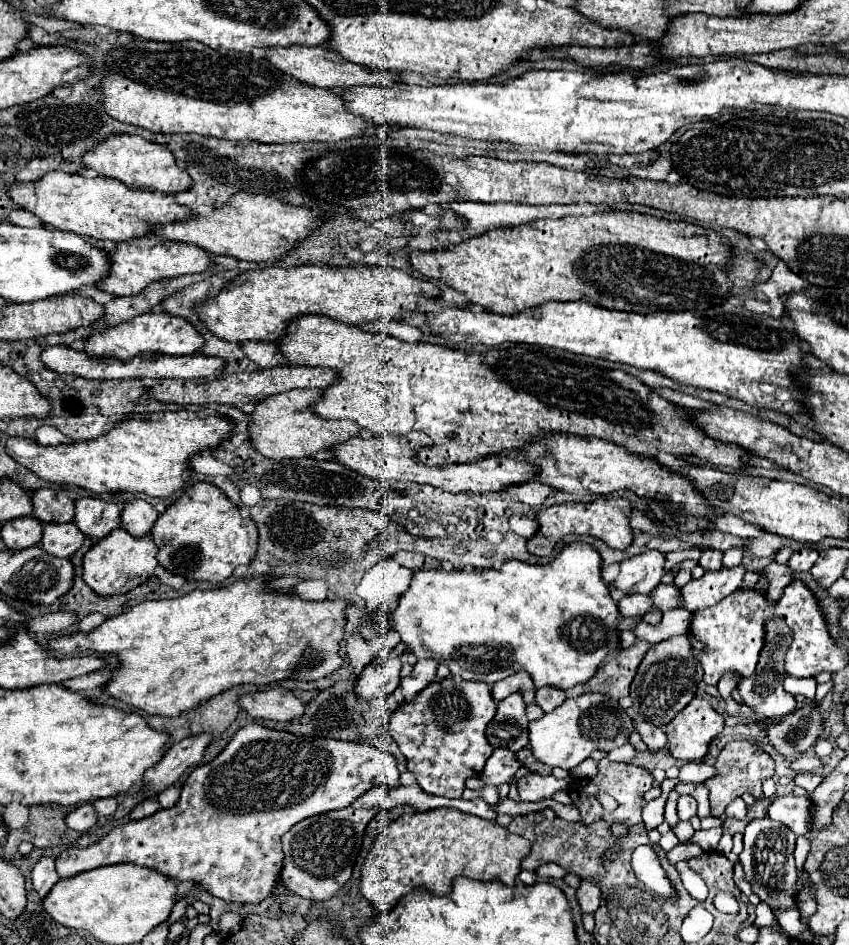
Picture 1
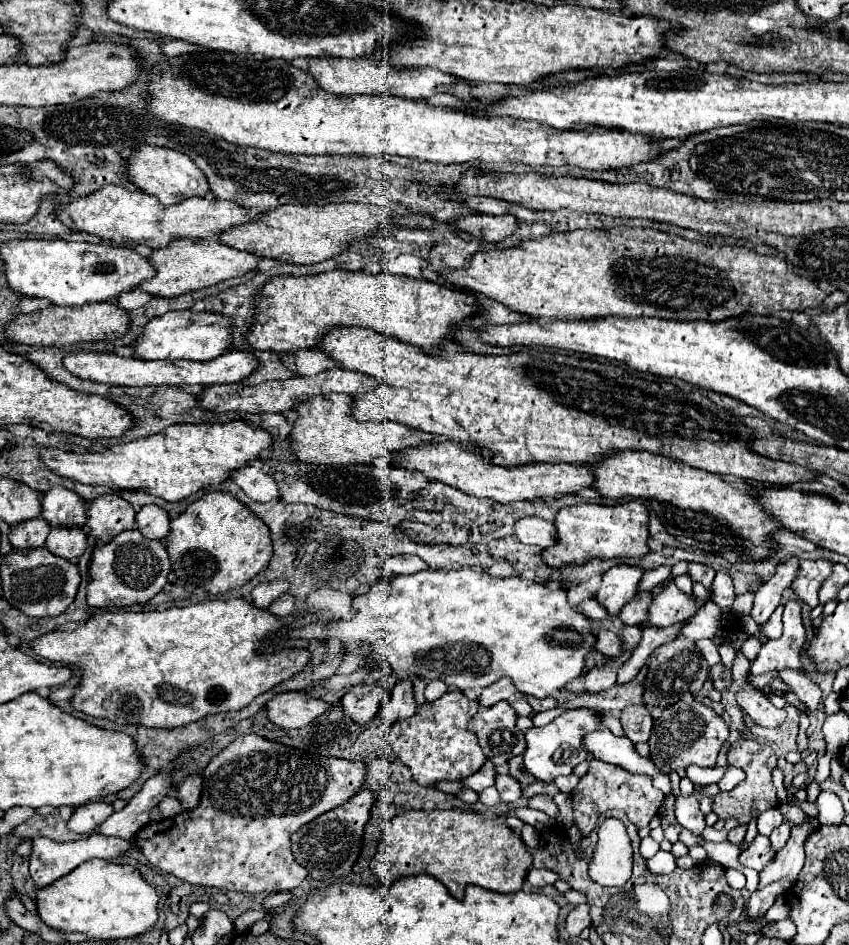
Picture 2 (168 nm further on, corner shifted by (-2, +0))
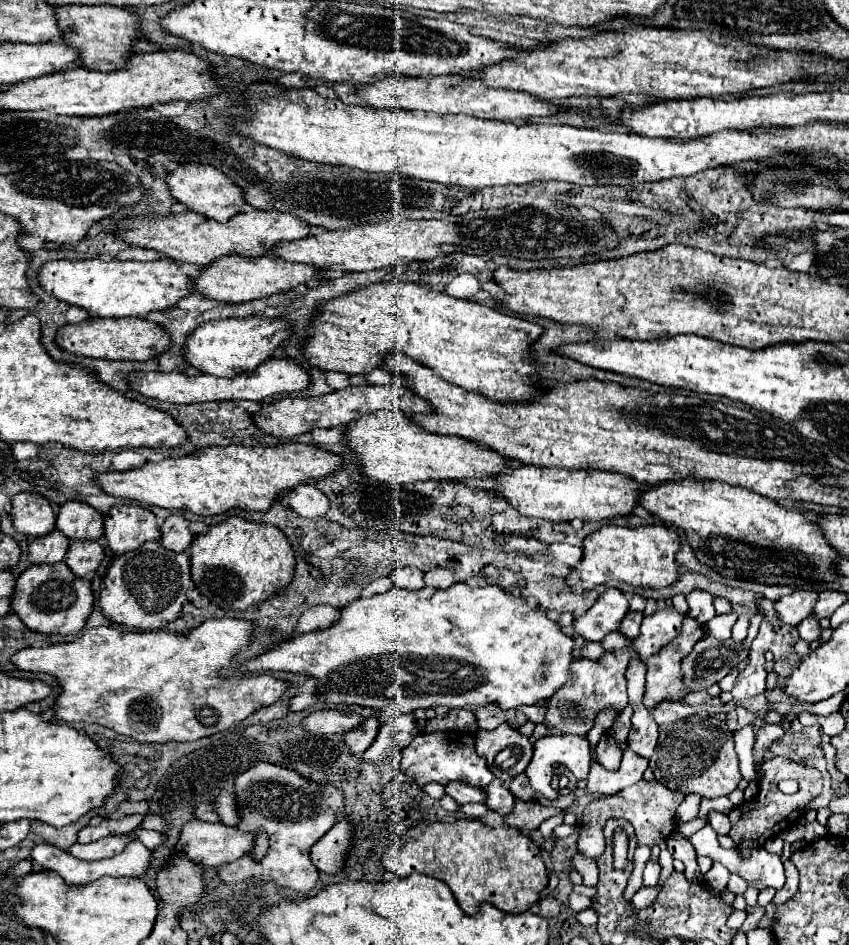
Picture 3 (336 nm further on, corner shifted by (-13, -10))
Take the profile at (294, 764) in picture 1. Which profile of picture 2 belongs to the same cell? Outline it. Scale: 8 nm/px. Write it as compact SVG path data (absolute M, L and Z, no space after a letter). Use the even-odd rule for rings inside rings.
M251 733L235 739L227 749L223 749L207 765L203 779L205 783L199 807L193 811L183 811L167 823L163 819L145 825L135 837L137 847L143 851L151 865L157 865L161 871L171 873L187 883L227 891L275 893L293 891L307 879L305 867L299 867L291 855L289 837L301 825L349 801L361 789L365 779L365 765L359 761L307 755Z

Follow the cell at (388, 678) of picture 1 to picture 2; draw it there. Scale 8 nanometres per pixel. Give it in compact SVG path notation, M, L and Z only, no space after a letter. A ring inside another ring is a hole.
M369 683L369 685L355 685L351 687L343 699L341 699L341 707L345 711L345 715L357 723L363 725L369 719L375 717L377 709L383 705L383 701L387 699L387 691L377 685L377 683Z

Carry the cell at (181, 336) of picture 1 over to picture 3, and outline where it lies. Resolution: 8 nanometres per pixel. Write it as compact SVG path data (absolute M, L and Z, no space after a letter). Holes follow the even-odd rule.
M242 317L242 319L220 319L220 321L208 321L204 325L198 325L184 341L182 357L184 361L208 375L216 377L236 377L240 373L252 371L262 361L270 357L270 353L288 339L288 325L284 319L276 317Z

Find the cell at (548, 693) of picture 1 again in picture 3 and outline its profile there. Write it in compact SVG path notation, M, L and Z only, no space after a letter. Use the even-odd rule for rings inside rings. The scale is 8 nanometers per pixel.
M530 705L530 707L520 707L524 713L526 713L526 717L530 719L530 721L534 721L534 723L542 723L544 719L546 719L546 707L544 705Z

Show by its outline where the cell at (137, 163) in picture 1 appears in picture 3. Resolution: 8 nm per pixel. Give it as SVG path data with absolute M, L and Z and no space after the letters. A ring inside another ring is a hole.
M202 163L178 165L174 171L168 173L166 183L168 183L172 197L178 203L186 205L194 213L200 213L200 215L216 219L216 221L228 221L244 205L244 197L242 197L240 189L236 189L236 185L232 181L228 181L228 177L224 177L224 173L220 173L212 165L202 165Z

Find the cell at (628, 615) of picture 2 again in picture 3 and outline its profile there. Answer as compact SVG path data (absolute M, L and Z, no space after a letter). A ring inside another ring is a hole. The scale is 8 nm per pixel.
M636 611L628 613L624 617L622 625L620 625L620 633L624 633L626 637L636 639L640 635L640 623L642 623L642 619L644 619L644 613L636 613Z

